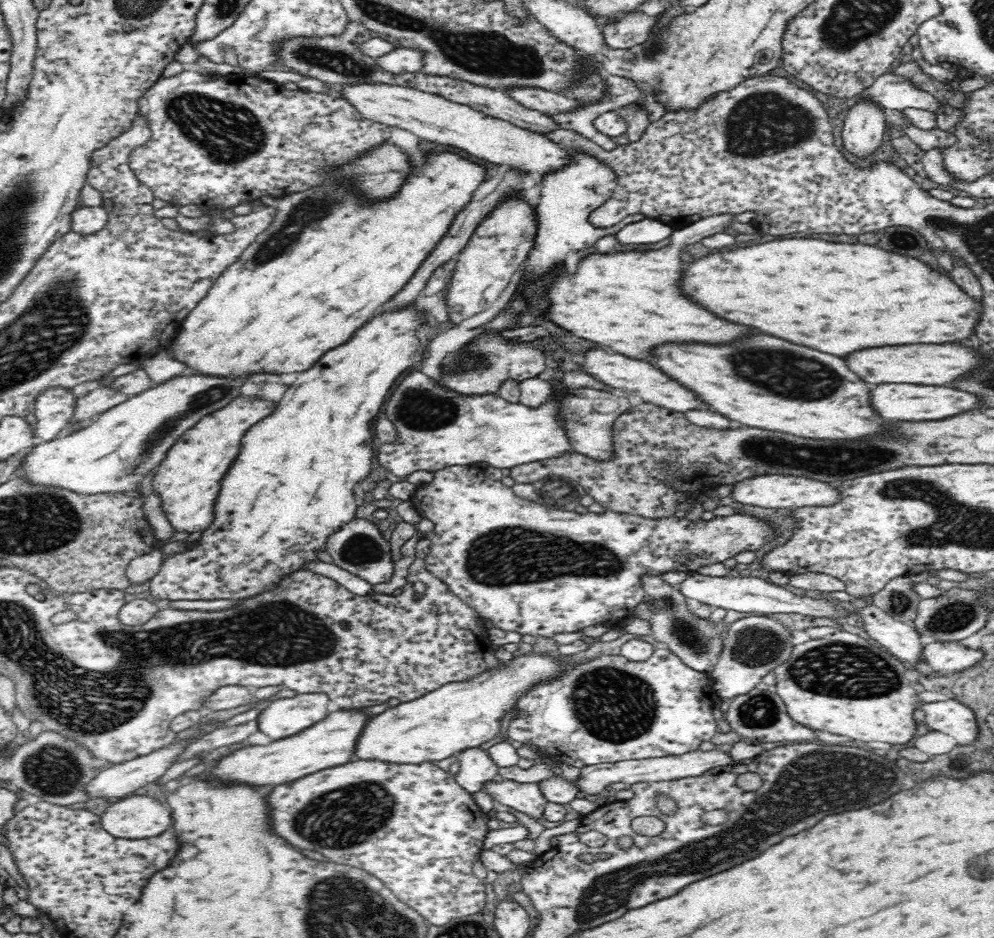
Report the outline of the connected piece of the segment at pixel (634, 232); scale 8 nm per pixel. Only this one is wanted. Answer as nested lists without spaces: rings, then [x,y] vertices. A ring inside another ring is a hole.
[[[645,217],[641,221],[626,221],[626,226],[615,234],[622,244],[656,244],[673,233],[673,228],[662,221]]]

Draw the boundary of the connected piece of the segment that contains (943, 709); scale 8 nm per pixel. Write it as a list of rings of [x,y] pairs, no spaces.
[[[954,699],[922,703],[919,709],[924,712],[924,723],[930,731],[943,732],[956,739],[960,746],[968,746],[978,736],[976,717],[964,703]]]

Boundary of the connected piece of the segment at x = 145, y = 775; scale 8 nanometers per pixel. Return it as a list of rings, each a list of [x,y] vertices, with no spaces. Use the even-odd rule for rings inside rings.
[[[174,741],[171,745],[151,752],[146,756],[141,756],[134,760],[127,760],[122,764],[111,765],[109,768],[102,769],[97,776],[90,780],[89,784],[86,784],[86,788],[84,788],[86,795],[88,795],[88,800],[92,798],[109,799],[112,796],[116,800],[119,800],[138,790],[138,788],[154,782],[154,780],[166,774],[166,770],[174,762],[174,758],[186,748],[186,744],[188,743],[188,741]]]

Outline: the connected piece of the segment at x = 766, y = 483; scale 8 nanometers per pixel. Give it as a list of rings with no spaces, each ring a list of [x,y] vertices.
[[[768,474],[768,476],[753,476],[743,481],[736,482],[731,486],[728,495],[734,502],[748,504],[748,506],[760,506],[760,508],[802,508],[815,506],[832,506],[838,502],[838,491],[834,485],[827,482],[810,480],[804,477],[778,476],[778,474]]]

